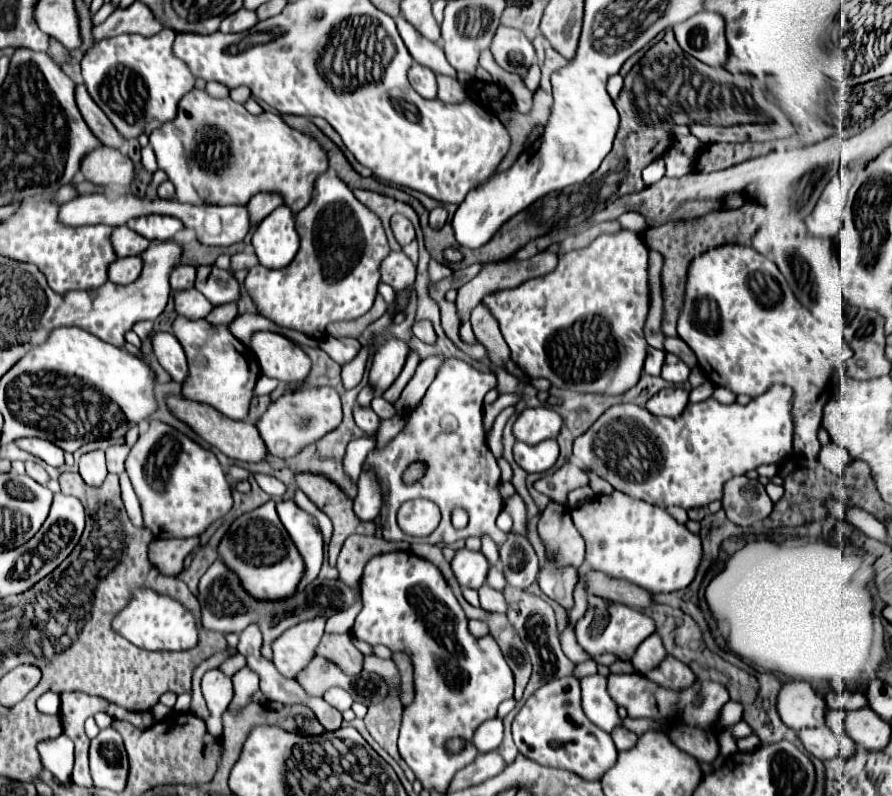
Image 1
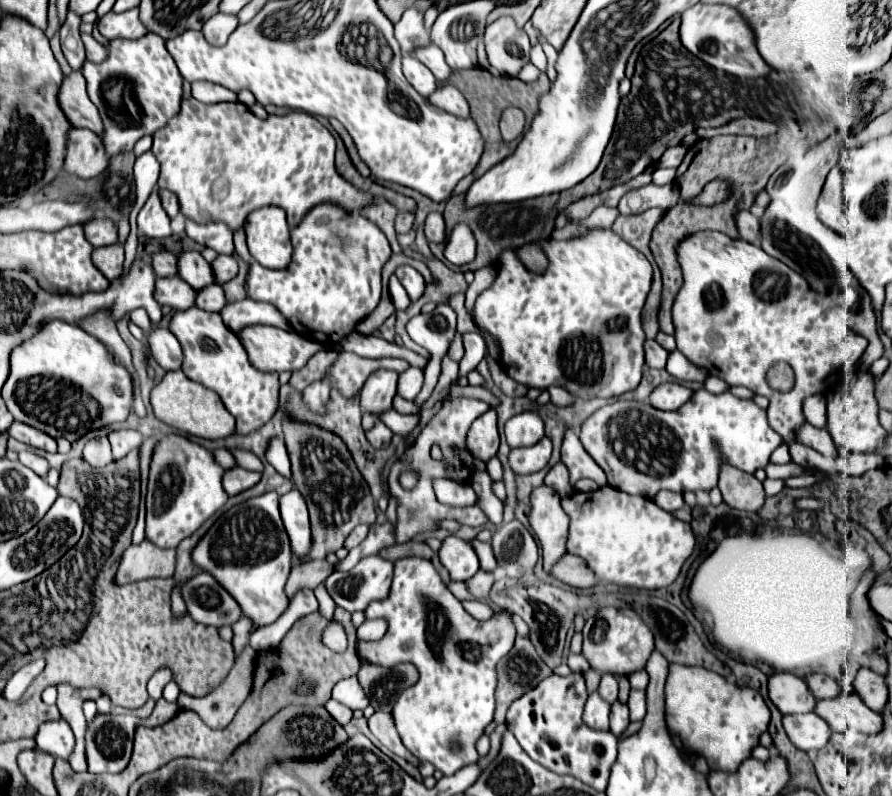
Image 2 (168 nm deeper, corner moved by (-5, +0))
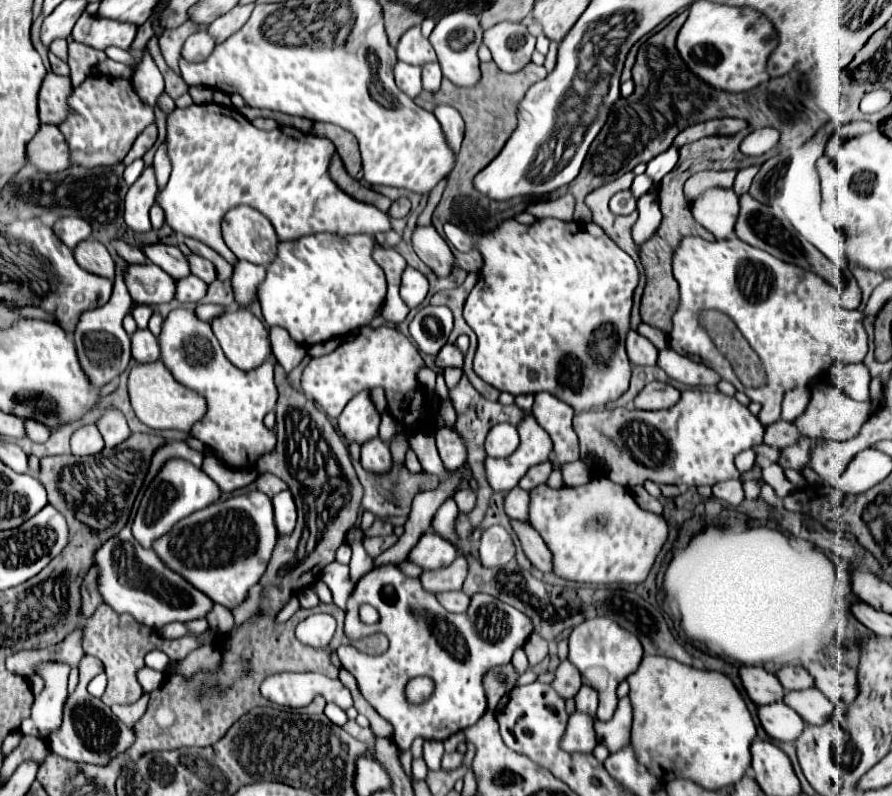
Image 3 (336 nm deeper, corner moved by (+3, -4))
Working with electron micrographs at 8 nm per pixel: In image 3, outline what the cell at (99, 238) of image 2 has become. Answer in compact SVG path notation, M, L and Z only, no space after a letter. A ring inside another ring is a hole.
M64 216L64 218L56 220L52 230L70 248L74 248L78 242L90 238L90 234L92 234L88 222L84 222L82 218L76 218L76 216Z

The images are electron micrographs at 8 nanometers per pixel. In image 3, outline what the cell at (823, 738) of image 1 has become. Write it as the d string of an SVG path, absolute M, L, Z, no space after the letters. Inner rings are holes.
M782 702L758 706L758 720L770 738L782 742L794 742L806 726L804 720Z

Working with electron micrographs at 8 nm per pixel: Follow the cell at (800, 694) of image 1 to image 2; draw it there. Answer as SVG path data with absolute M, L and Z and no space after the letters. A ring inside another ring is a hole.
M788 672L768 678L768 696L782 714L808 714L816 708L816 698L806 682Z

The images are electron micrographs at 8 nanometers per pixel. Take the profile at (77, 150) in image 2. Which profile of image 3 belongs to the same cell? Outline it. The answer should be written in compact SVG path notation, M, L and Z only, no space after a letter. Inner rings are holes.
M52 124L40 126L38 134L28 142L26 158L28 158L28 164L36 166L40 172L46 172L46 174L66 170L70 166L68 146L58 126L52 126Z

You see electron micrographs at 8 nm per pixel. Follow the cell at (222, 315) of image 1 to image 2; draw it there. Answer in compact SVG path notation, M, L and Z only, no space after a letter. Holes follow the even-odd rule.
M212 284L204 290L198 292L198 298L196 298L196 306L206 310L206 312L220 312L224 306L226 306L226 296L224 296L224 290L220 284Z

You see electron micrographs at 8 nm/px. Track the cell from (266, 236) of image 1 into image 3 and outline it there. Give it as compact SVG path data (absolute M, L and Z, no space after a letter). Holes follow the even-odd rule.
M236 206L224 214L222 238L240 260L270 266L276 258L278 236L268 218L250 206Z

